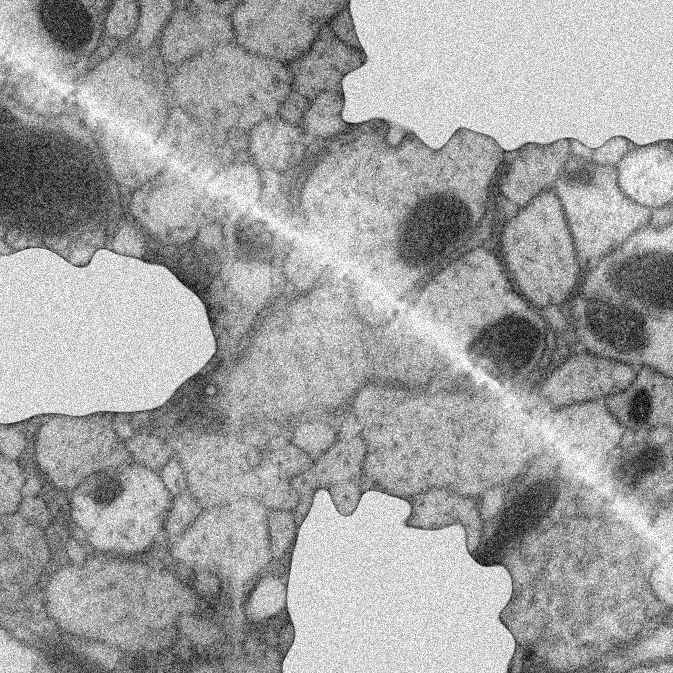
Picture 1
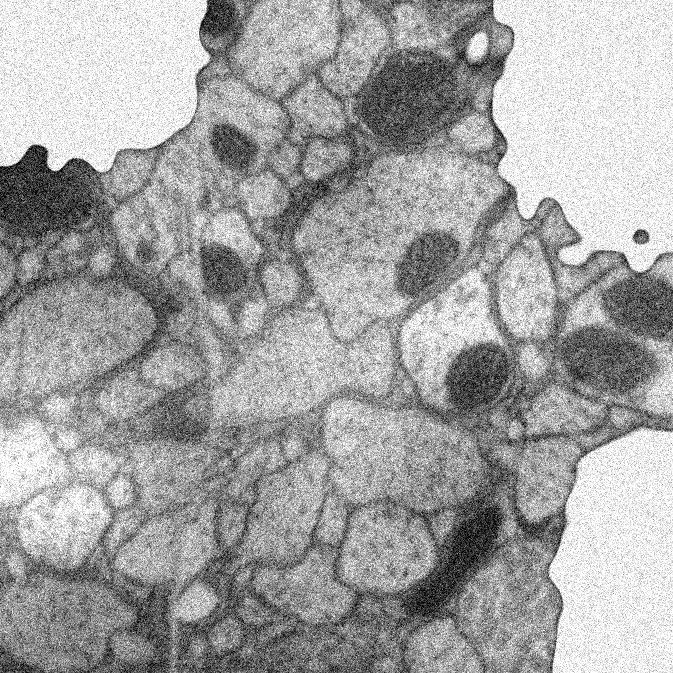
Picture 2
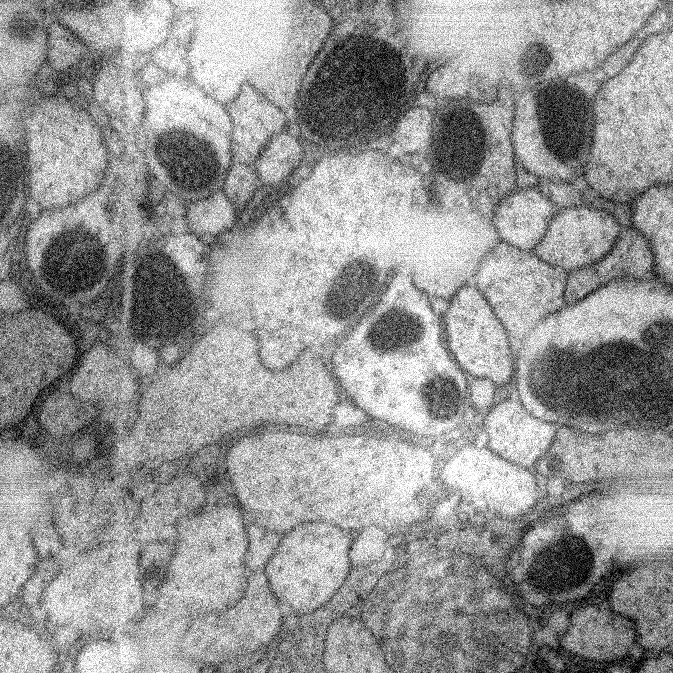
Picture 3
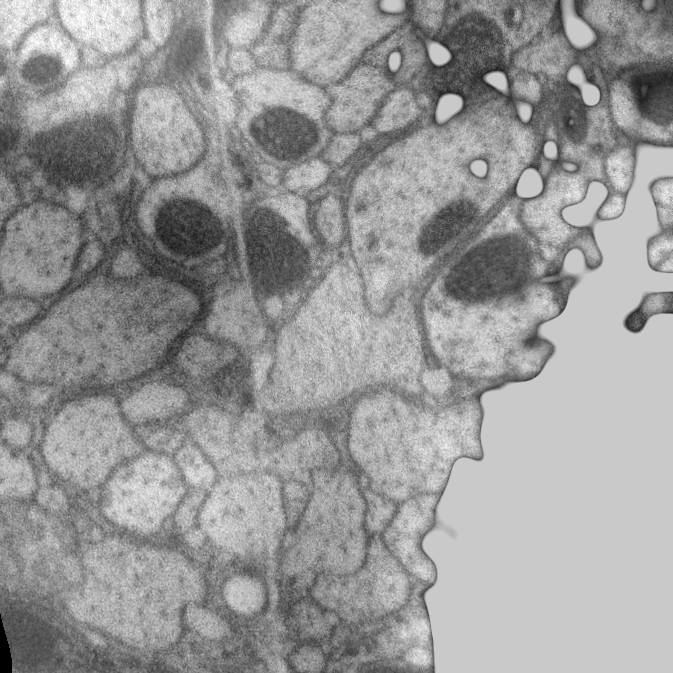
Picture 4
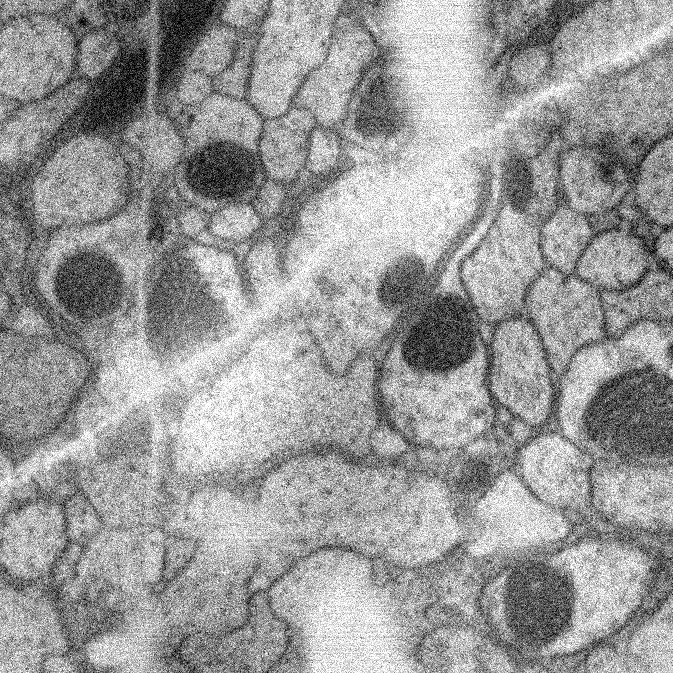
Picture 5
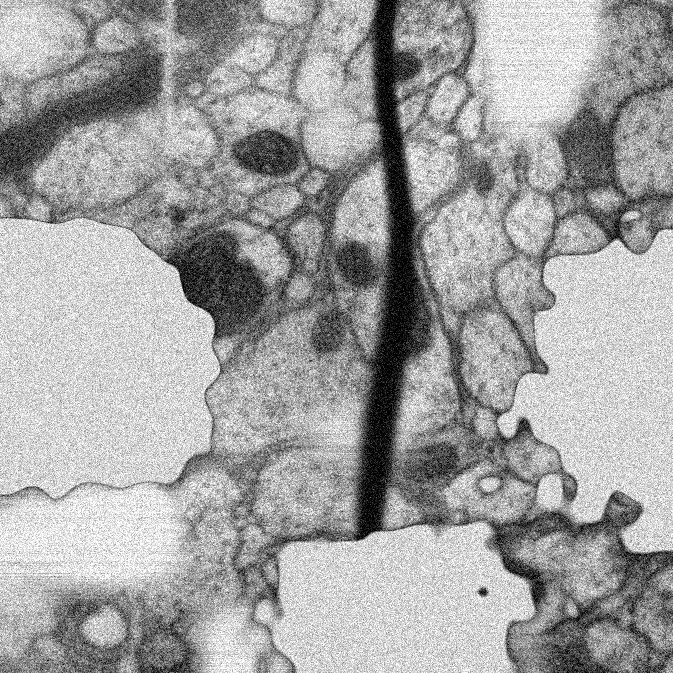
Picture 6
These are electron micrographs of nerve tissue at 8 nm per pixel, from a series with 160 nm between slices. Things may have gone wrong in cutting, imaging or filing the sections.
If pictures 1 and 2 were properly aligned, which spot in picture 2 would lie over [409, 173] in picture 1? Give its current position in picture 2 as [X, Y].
[400, 214]

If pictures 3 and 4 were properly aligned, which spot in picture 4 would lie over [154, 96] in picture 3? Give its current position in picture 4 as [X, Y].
[239, 84]

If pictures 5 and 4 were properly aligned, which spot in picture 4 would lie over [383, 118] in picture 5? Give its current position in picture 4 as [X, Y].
[471, 78]

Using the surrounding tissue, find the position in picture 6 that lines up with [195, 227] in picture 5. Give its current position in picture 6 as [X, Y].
[229, 203]

